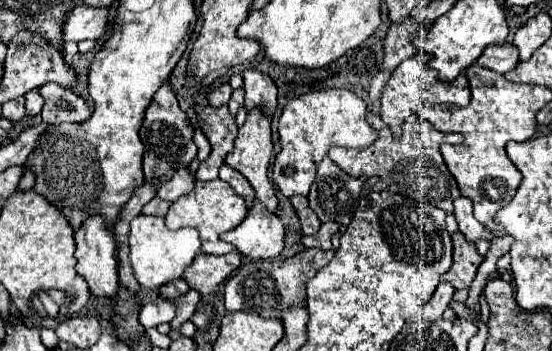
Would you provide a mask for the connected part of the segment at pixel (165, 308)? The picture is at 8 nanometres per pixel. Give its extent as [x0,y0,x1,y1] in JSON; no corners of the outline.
[139,297,175,329]

